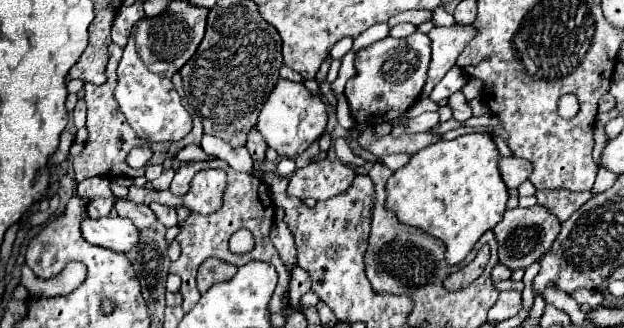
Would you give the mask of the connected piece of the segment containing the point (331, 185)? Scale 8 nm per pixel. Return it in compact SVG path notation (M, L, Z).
M322 160L316 164L308 164L304 168L294 170L288 194L300 200L314 198L314 200L328 200L344 190L350 188L356 172L342 164L340 160Z

